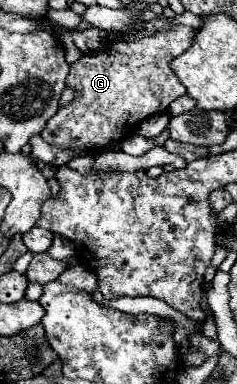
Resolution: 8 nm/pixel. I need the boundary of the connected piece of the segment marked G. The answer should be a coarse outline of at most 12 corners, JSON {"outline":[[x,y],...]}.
{"outline":[[195,28],[113,34],[71,64],[43,140],[111,148],[185,94]]}

